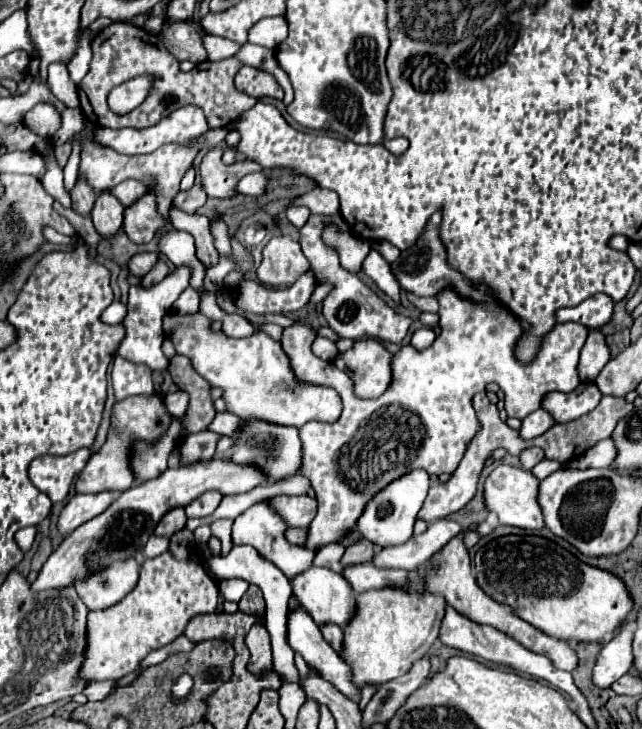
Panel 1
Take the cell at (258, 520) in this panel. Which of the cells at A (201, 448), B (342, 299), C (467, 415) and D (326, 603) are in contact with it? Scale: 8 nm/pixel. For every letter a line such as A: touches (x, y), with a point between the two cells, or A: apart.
A: apart
B: apart
C: touches (309, 548)
D: touches (301, 572)

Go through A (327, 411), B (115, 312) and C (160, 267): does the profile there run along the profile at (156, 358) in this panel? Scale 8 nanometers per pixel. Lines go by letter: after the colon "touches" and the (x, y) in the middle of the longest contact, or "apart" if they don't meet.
A: touches (162, 322)
B: touches (125, 314)
C: touches (159, 282)

